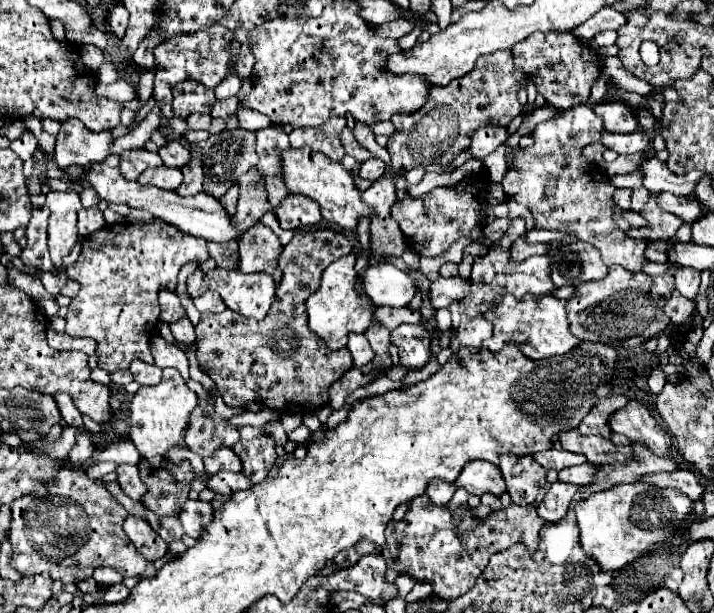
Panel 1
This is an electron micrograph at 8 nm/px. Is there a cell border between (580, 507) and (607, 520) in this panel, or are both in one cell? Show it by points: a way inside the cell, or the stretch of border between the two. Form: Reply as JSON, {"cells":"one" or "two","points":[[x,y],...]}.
{"cells":"one","points":[[591,519]]}

